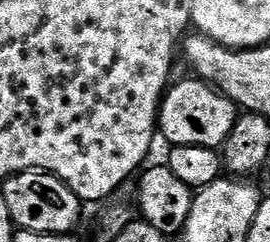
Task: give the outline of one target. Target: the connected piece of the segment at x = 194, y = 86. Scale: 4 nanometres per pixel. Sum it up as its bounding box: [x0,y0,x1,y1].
[158,81,240,150]

